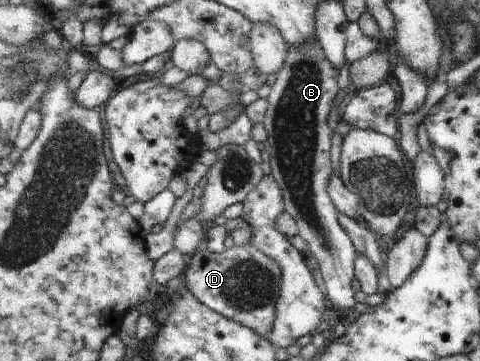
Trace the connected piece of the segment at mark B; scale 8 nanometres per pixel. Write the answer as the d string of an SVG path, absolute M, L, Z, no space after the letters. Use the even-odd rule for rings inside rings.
M318 37L287 47L287 60L267 97L269 106L263 121L272 147L269 163L271 175L281 186L286 212L293 218L311 253L319 264L321 281L327 288L334 310L350 315L356 313L354 278L357 249L338 219L338 209L328 193L332 179L330 141L333 132L328 127L332 103L340 92L336 65L324 53Z

